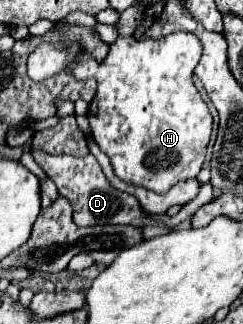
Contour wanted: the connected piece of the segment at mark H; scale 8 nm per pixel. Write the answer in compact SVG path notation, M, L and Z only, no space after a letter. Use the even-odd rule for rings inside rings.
M170 32L162 38L144 38L144 40L122 36L110 46L104 62L97 63L90 56L86 54L81 56L79 53L81 53L79 44L70 46L42 44L28 60L28 76L32 80L44 80L67 67L76 79L91 77L96 79L98 90L88 108L90 132L100 150L110 158L114 174L124 182L154 190L158 194L168 192L180 180L196 178L198 172L202 170L212 130L210 110L192 82L194 68L202 56L200 40L190 32Z

